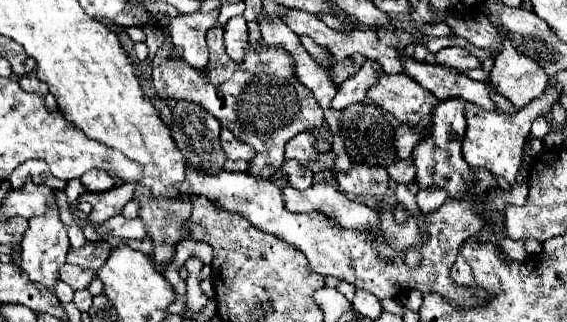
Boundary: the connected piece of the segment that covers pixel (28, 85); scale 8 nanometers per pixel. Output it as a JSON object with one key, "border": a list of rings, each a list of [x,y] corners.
{"border":[[[20,77],[18,83],[20,83],[20,87],[22,87],[24,91],[28,91],[28,93],[36,93],[36,95],[42,95],[42,97],[48,93],[46,85],[42,85],[42,81],[38,81],[36,77]]]}

